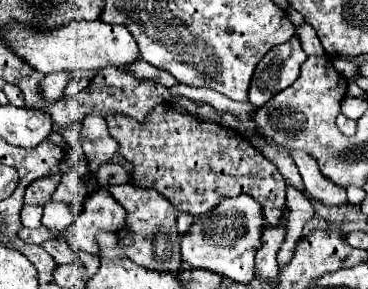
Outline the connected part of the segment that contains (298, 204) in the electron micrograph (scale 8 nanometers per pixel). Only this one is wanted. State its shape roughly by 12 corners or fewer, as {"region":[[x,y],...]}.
{"region":[[286,183],[290,221],[278,269],[294,255],[304,225],[316,215],[308,197]]}

